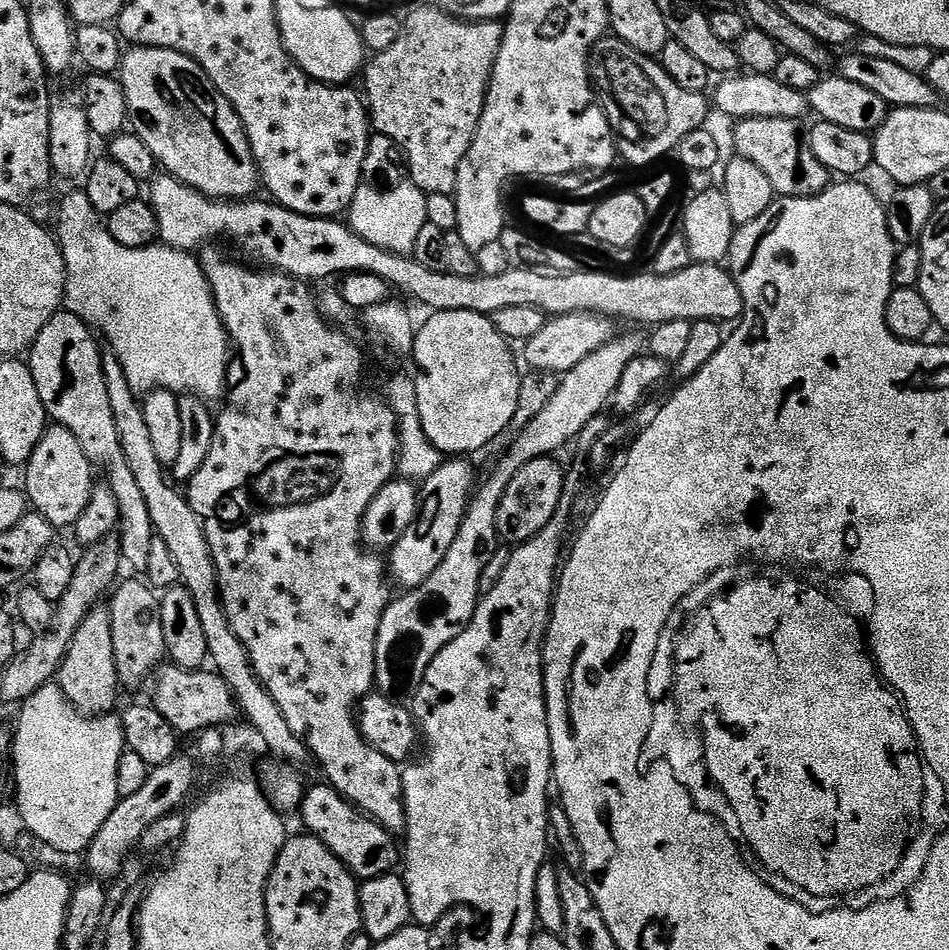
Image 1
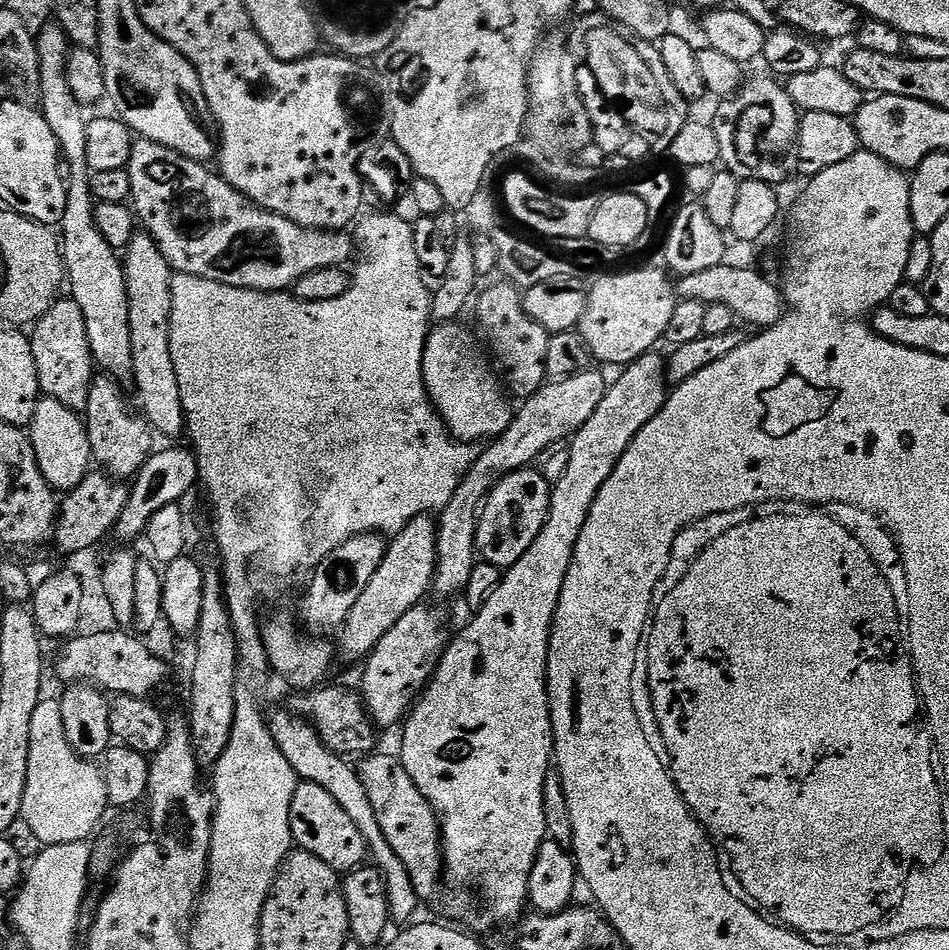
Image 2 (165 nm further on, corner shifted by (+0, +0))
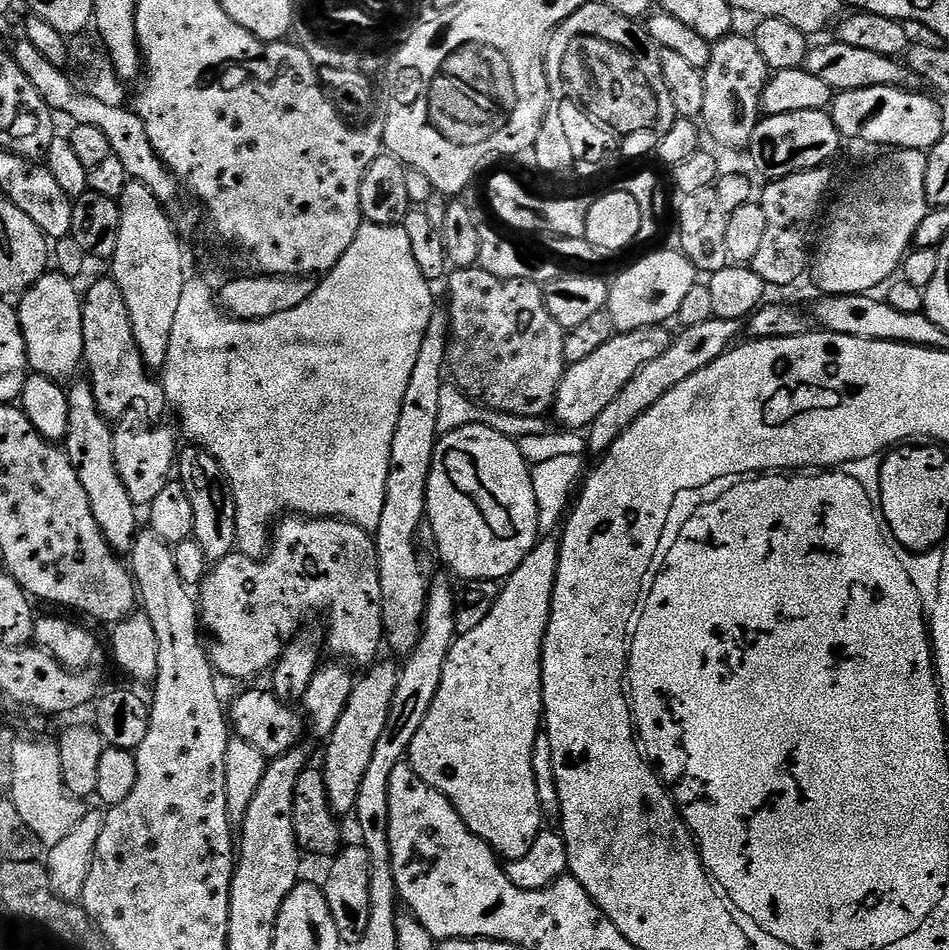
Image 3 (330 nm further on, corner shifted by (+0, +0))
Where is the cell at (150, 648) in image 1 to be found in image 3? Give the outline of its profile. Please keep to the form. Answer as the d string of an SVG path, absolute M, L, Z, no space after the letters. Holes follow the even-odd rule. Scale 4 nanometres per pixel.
M84 378L79 380L71 385L73 388L67 389L70 426L64 435L62 447L68 453L70 462L78 474L78 482L82 482L86 490L86 498L90 498L94 522L98 522L102 534L108 540L108 545L117 554L128 554L131 553L132 543L136 540L138 531L136 525L138 506L130 498L128 488L122 482L120 471L114 462L113 425L98 410L98 402L94 402L91 383Z

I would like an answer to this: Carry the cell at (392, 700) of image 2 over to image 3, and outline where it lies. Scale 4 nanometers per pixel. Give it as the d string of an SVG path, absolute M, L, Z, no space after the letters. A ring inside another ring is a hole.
M377 662L367 669L368 676L355 681L350 694L350 702L338 718L338 726L334 726L332 737L326 741L328 753L324 756L322 771L324 785L328 791L328 800L332 811L337 814L351 813L356 807L358 789L362 786L362 778L370 767L370 754L374 754L374 745L382 730L386 730L386 718L390 714L390 702L394 702L394 690L398 675L397 665Z

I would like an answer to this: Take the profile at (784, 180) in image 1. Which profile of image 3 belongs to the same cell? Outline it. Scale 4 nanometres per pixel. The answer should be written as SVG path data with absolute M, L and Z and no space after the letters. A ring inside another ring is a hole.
M751 35L723 36L712 44L710 62L702 70L706 82L706 103L702 105L702 128L720 144L728 148L747 149L756 125L762 119L760 99L768 84L768 63L758 54L758 46Z

